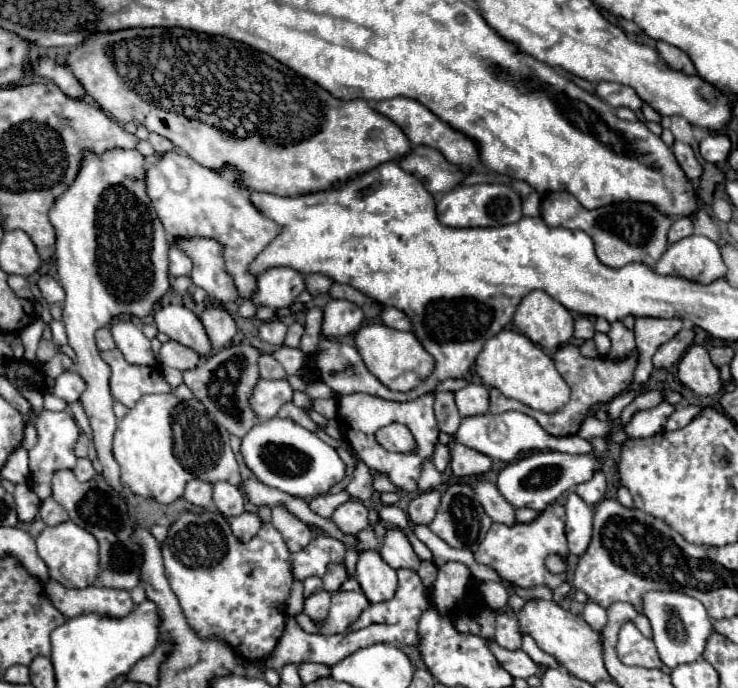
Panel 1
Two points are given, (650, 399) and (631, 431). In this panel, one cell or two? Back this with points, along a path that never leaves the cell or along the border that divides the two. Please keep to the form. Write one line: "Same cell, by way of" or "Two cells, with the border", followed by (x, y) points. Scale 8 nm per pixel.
Two cells, with the border (623, 424), (627, 423), (628, 419), (631, 419), (635, 412), (650, 410), (664, 401)

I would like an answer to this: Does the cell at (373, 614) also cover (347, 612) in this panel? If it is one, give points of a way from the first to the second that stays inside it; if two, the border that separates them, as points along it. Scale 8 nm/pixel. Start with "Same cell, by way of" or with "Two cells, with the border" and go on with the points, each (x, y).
Two cells, with the border (319, 633), (333, 635), (345, 632), (353, 622), (359, 619), (363, 610), (370, 603)

